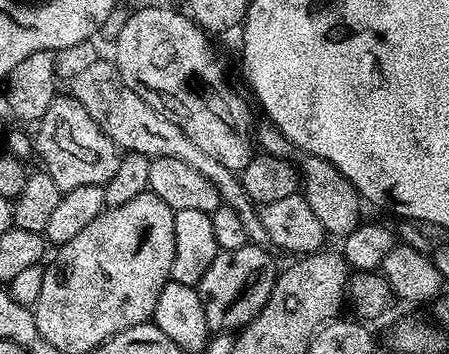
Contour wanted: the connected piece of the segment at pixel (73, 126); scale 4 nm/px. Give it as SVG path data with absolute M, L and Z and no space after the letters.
M56 95L36 129L39 130L33 133L34 152L37 155L39 152L43 160L42 168L59 189L66 191L73 187L104 186L109 179L113 179L113 175L117 175L120 148L111 141L109 135L103 133L97 123L93 123L89 111L85 111L75 97Z

